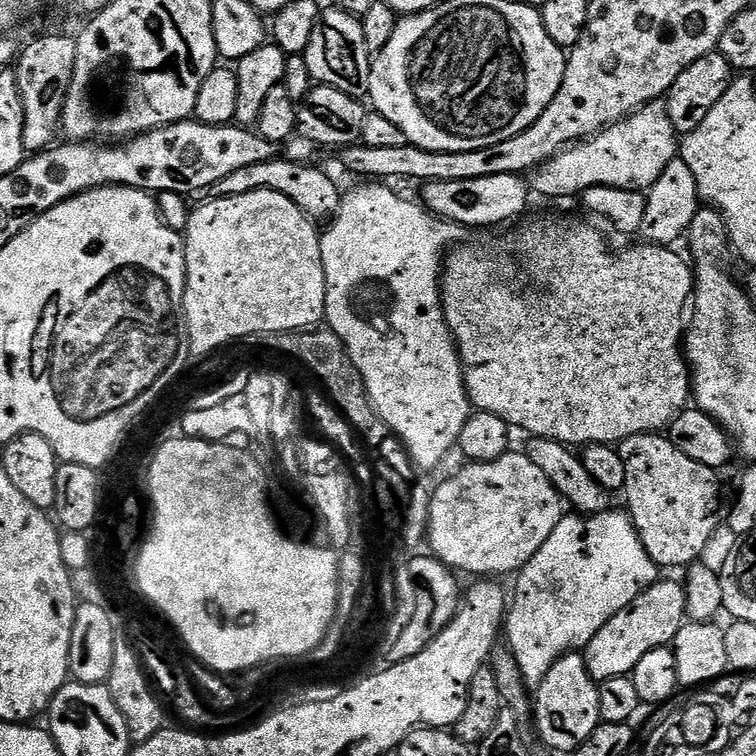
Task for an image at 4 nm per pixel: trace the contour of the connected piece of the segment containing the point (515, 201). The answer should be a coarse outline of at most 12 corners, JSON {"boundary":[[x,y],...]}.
{"boundary":[[523,175],[427,181],[441,221],[492,228],[528,208]]}

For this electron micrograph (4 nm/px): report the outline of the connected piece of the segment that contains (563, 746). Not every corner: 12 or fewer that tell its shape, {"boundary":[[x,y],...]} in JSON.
{"boundary":[[583,655],[561,656],[534,692],[534,721],[575,753],[602,723]]}

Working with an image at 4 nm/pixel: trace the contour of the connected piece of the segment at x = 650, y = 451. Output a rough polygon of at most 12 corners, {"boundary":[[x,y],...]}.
{"boundary":[[664,434],[631,436],[626,511],[664,570],[716,532],[717,469]]}

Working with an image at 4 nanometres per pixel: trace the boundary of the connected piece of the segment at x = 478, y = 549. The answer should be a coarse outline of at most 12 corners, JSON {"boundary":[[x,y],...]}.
{"boundary":[[523,451],[436,484],[426,544],[500,578],[542,550],[566,501]]}

